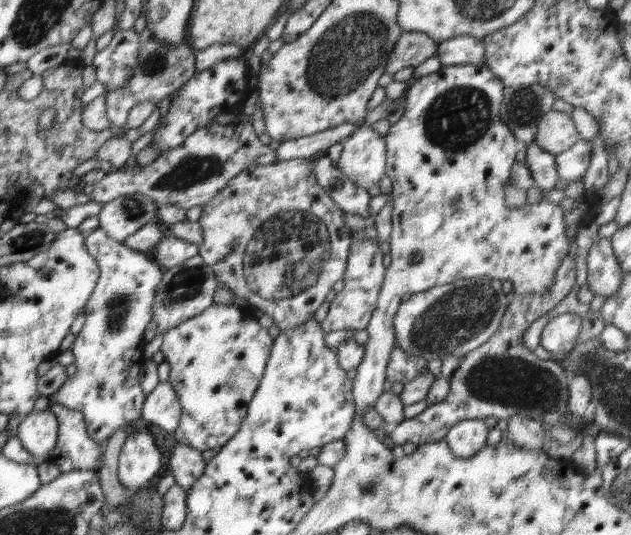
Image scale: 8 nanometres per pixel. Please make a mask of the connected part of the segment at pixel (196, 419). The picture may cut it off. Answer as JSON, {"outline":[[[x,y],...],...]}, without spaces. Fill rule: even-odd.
{"outline":[[[214,303],[162,335],[160,349],[171,367],[168,382],[182,407],[179,425],[172,431],[178,443],[203,452],[222,448],[238,432],[273,343],[269,330],[249,310],[227,303]]]}

